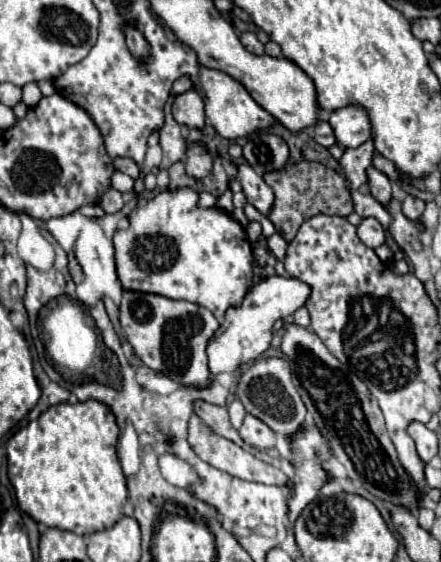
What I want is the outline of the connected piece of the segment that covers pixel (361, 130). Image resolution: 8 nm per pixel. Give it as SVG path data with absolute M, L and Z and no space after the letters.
M345 106L333 110L329 116L329 124L337 136L337 144L345 148L357 148L371 138L371 120L369 112L363 106Z

